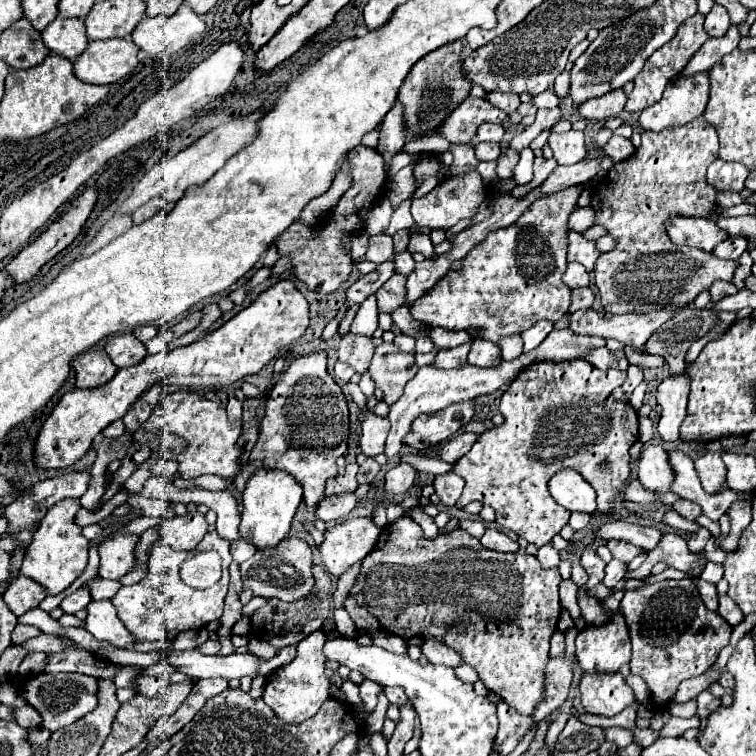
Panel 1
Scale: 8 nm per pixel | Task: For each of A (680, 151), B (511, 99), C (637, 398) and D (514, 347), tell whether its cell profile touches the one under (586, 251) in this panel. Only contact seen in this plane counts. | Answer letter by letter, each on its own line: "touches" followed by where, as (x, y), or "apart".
A: touches (595, 262)
B: apart
C: apart
D: apart

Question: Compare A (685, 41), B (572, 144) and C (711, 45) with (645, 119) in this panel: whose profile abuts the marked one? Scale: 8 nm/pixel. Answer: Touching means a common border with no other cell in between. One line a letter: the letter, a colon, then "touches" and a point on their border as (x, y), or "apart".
A: touches (661, 96)
B: apart
C: touches (694, 75)

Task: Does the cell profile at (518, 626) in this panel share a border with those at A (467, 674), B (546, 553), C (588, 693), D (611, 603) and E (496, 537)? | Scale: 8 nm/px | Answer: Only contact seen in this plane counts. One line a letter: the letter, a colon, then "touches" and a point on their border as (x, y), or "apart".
A: touches (472, 667)
B: touches (541, 564)
C: apart
D: apart
E: touches (495, 550)

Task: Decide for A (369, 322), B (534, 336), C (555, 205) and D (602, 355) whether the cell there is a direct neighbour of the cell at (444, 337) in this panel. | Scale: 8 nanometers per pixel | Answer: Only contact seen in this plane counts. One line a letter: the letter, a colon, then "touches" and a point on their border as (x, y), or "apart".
A: apart
B: apart
C: touches (449, 329)
D: apart

